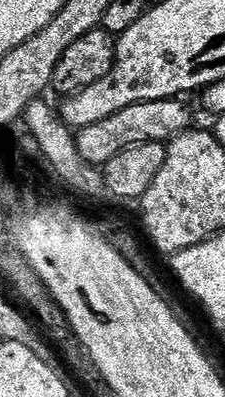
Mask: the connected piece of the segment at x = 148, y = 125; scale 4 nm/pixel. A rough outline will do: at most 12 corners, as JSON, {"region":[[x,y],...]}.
{"region":[[179,99],[133,103],[78,130],[80,158],[103,167],[130,145],[192,128]]}

